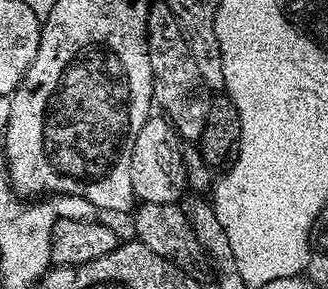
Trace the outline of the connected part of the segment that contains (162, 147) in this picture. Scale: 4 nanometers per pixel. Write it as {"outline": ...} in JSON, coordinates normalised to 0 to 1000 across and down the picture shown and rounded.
{"outline":[[[466,398],[405,484],[393,602],[405,678],[445,709],[521,709],[555,692],[564,654],[564,557],[552,547],[555,491],[500,401]]]}

